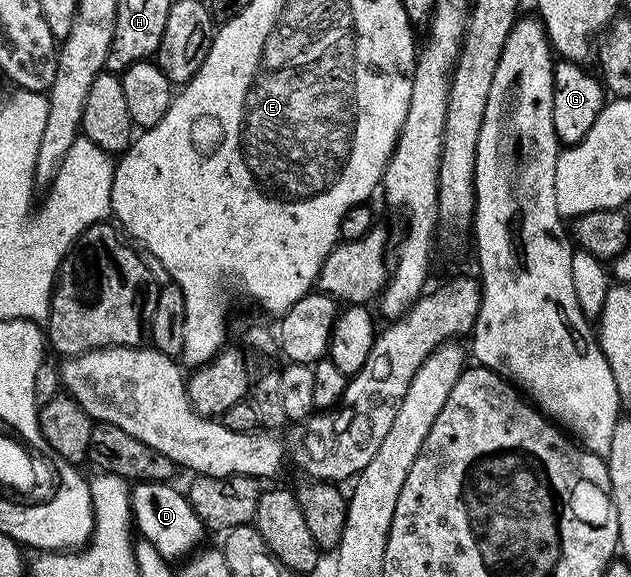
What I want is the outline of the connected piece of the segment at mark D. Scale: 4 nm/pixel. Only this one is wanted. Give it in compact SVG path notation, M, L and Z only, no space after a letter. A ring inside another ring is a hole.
M169 481L137 483L130 491L130 512L137 533L139 530L142 533L139 535L145 542L152 544L162 558L182 560L203 545L202 537L207 537L208 531L192 508L189 497L170 485L174 484Z

